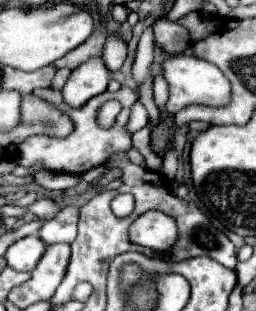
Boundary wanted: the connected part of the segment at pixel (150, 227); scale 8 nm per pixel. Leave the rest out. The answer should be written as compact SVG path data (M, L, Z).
M146 212L130 226L130 240L156 252L168 252L176 238L176 224L164 212Z

